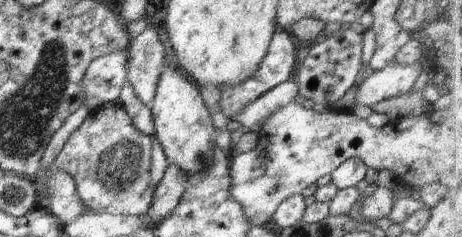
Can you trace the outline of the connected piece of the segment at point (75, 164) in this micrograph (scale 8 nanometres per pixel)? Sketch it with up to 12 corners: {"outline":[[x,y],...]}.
{"outline":[[119,104],[91,112],[50,168],[87,212],[144,215],[153,140]]}

